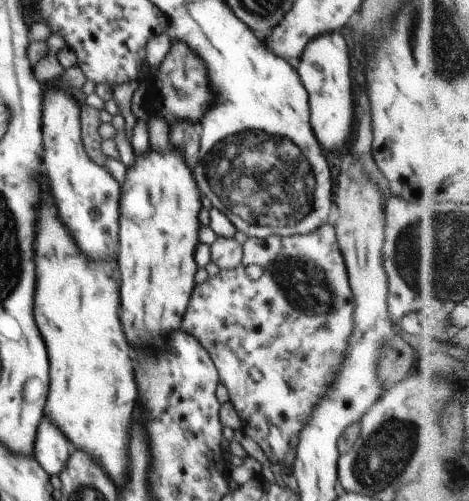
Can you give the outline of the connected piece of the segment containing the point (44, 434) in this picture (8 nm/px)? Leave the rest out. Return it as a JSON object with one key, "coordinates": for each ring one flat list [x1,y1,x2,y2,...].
{"coordinates":[[44,416,41,419,32,456,49,476,59,476,75,448,76,446,49,417]]}

